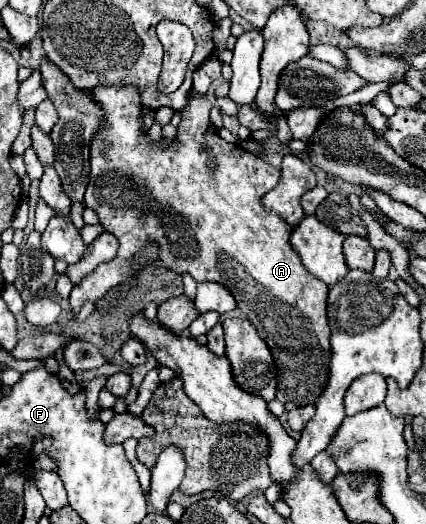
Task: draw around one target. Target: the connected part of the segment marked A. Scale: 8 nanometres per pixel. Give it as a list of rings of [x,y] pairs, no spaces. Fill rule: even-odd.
[[[126,84],[126,86],[98,86],[94,88],[92,92],[88,92],[92,96],[92,100],[96,100],[96,104],[100,106],[102,110],[102,128],[96,132],[94,140],[92,140],[92,146],[90,146],[90,164],[92,164],[92,172],[90,172],[90,184],[86,188],[86,206],[92,208],[98,218],[100,218],[100,226],[114,234],[120,242],[120,248],[118,248],[118,254],[114,260],[110,260],[108,264],[100,264],[92,274],[88,274],[78,286],[74,286],[72,294],[70,294],[70,304],[72,304],[72,310],[74,314],[80,312],[80,308],[86,304],[86,302],[96,302],[98,298],[104,296],[104,292],[108,292],[110,288],[118,286],[120,282],[124,282],[128,276],[132,276],[132,272],[136,270],[136,264],[132,262],[134,256],[144,248],[144,246],[150,246],[150,244],[156,244],[158,246],[158,258],[150,264],[154,268],[166,268],[166,270],[172,270],[172,272],[178,272],[178,274],[184,274],[184,272],[190,272],[194,276],[196,282],[218,282],[218,284],[224,284],[226,288],[230,288],[230,292],[236,296],[236,302],[238,302],[238,308],[248,316],[248,320],[256,326],[260,338],[268,344],[268,348],[272,350],[272,356],[274,356],[274,364],[276,364],[276,370],[278,370],[278,394],[276,394],[276,400],[280,400],[286,408],[292,408],[292,406],[304,406],[304,404],[314,404],[314,400],[320,396],[320,392],[324,390],[324,386],[328,384],[328,376],[330,376],[330,356],[332,356],[332,350],[330,350],[330,324],[328,324],[328,286],[318,280],[316,276],[312,276],[300,256],[294,252],[292,244],[290,244],[290,234],[292,234],[292,228],[280,218],[276,216],[274,212],[268,212],[264,206],[262,206],[262,196],[274,188],[280,180],[280,170],[276,170],[274,166],[270,166],[266,160],[242,150],[240,146],[236,144],[230,144],[226,142],[214,128],[214,124],[210,122],[210,108],[212,104],[206,100],[206,98],[192,98],[188,102],[188,106],[180,112],[180,126],[178,126],[178,134],[174,140],[166,140],[166,138],[160,138],[158,142],[154,142],[150,138],[150,132],[142,128],[142,122],[144,122],[144,116],[142,116],[142,108],[140,108],[140,92],[136,92],[136,86],[132,84]],[[210,160],[216,160],[214,166],[210,166],[208,162]],[[304,386],[306,390],[298,394],[298,388]]]

